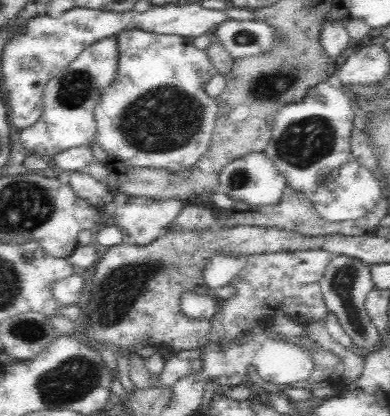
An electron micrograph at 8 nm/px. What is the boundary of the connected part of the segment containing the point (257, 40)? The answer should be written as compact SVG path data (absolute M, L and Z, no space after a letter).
M226 18L211 31L210 37L222 44L234 60L268 51L275 42L272 28L254 19Z

